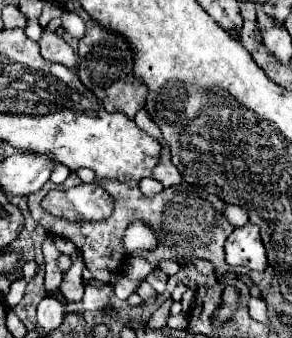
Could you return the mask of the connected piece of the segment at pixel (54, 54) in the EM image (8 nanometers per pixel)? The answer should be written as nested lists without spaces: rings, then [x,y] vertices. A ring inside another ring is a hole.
[[[43,31],[41,39],[39,39],[37,43],[39,43],[41,55],[43,55],[47,61],[63,63],[63,65],[67,65],[69,69],[75,69],[77,55],[73,53],[73,49],[67,45],[67,41],[65,41],[61,35],[57,35],[57,33],[49,33],[49,31]]]

